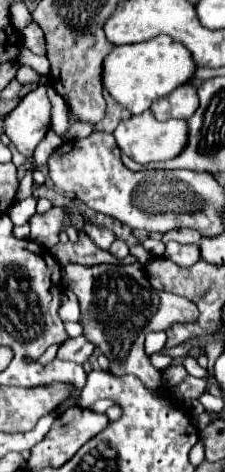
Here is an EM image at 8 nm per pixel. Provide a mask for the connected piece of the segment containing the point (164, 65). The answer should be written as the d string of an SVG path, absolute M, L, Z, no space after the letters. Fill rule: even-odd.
M157 35L141 43L113 47L113 51L103 59L101 79L103 87L119 105L129 109L133 115L139 115L149 109L153 101L167 97L175 87L193 81L193 71L195 63L189 51L169 35Z

